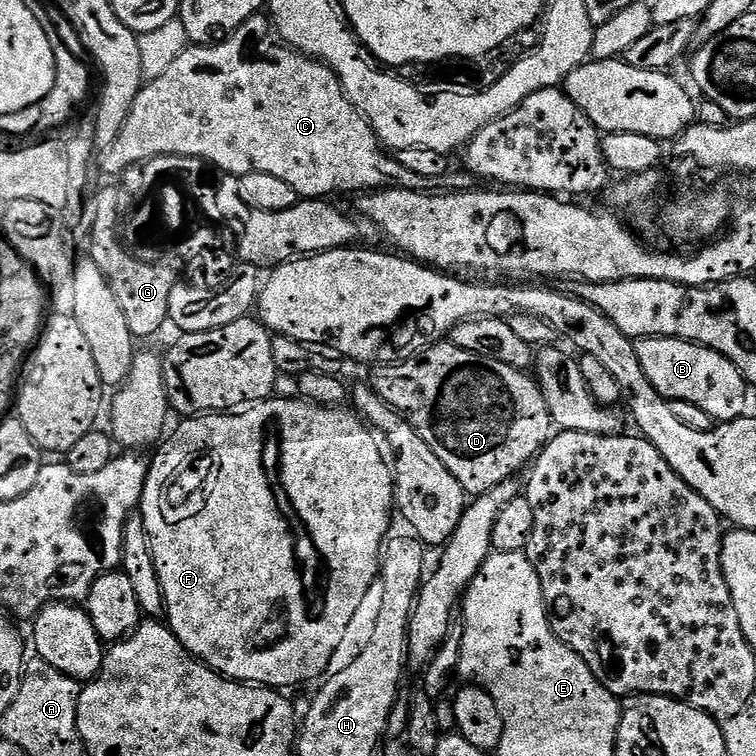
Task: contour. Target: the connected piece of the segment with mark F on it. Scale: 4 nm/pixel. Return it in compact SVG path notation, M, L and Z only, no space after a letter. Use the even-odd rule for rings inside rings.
M303 398L276 399L261 400L231 414L201 414L181 419L179 421L181 424L173 430L172 437L170 432L167 439L155 449L156 457L151 457L138 512L144 517L154 566L158 570L158 582L162 582L166 623L178 638L178 642L182 642L182 646L190 655L230 680L239 680L253 686L288 690L284 688L304 684L315 676L323 677L329 671L328 663L331 662L332 655L339 650L340 643L343 642L356 611L363 606L372 584L374 588L377 583L385 541L390 536L388 527L392 524L392 512L394 516L396 485L391 463L386 459L385 449L377 433L369 428L355 411L344 406L314 404ZM204 444L216 450L222 462L222 474L216 476L220 480L220 488L214 492L210 492L210 488L200 484L198 480L180 480L182 460L190 456L192 450L198 450ZM176 468L178 474L174 474L174 480L170 480L168 486L162 490L166 478L170 478ZM192 484L196 486L194 492L190 492Z

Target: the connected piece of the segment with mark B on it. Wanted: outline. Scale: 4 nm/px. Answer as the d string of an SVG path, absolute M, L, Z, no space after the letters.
M647 336L645 340L637 340L636 349L638 362L642 362L646 378L650 378L650 386L654 386L654 390L665 400L690 402L698 406L698 410L706 410L706 414L710 414L714 422L736 420L749 411L750 386L744 381L734 362L730 362L722 354L701 344L661 336Z

